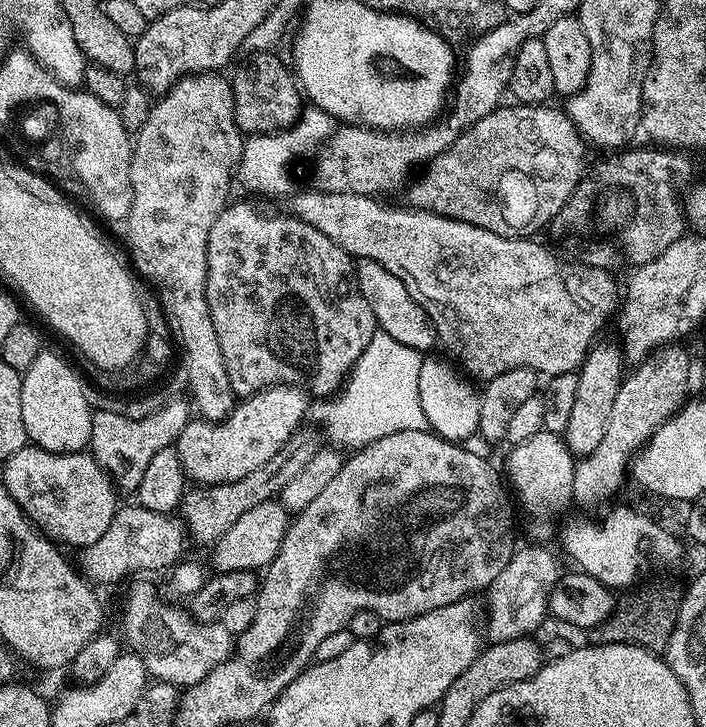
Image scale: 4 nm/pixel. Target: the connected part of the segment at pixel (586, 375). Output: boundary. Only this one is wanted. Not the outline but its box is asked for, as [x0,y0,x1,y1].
[562,343,626,458]

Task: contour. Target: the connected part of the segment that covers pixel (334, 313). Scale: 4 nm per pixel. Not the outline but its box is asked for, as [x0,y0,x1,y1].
[206,203,378,398]

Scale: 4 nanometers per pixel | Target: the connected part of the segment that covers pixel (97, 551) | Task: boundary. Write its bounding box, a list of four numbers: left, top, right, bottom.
[83,506,190,585]

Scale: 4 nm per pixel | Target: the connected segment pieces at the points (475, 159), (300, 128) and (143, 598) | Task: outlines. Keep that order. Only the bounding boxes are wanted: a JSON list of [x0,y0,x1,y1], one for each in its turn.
[[407,102,589,240],[234,106,333,198],[123,579,234,686]]

